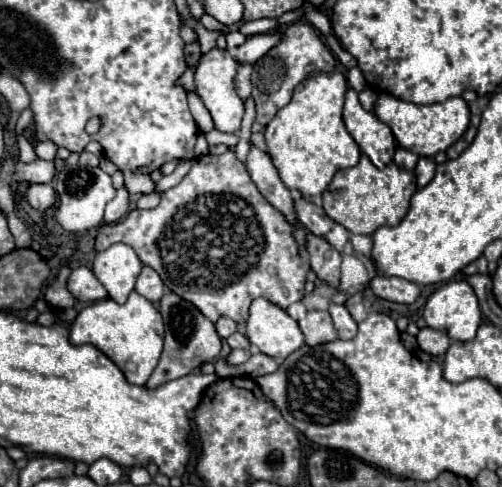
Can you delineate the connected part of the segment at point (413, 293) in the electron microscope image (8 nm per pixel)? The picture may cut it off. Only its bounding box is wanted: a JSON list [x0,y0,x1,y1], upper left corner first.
[370,275,420,303]

